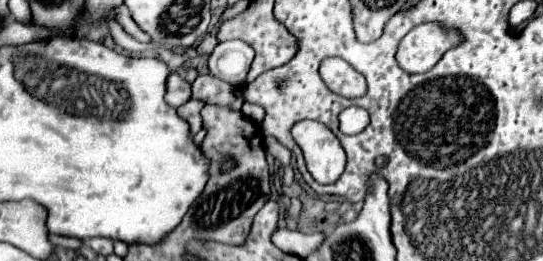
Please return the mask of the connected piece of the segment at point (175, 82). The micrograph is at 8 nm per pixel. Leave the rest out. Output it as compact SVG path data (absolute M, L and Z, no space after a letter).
M171 73L167 81L167 103L173 107L181 107L191 99L191 83L185 81L183 75Z

